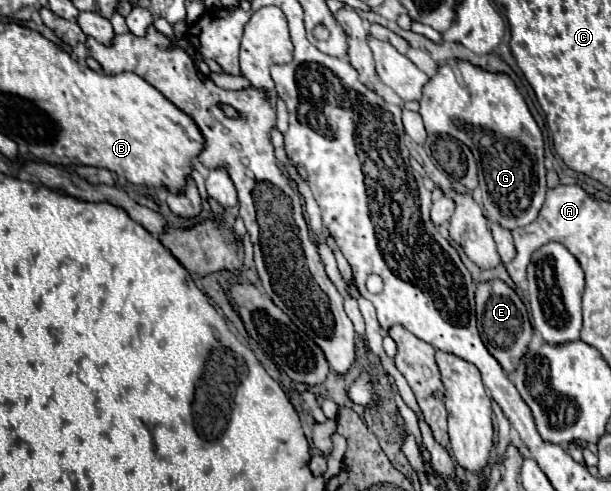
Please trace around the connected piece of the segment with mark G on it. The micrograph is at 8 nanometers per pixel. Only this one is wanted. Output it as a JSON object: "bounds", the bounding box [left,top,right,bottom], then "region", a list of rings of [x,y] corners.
{"bounds":[420,60,548,230],"region":[[[468,60],[454,66],[438,64],[436,74],[424,84],[420,116],[426,132],[450,134],[472,150],[478,164],[480,202],[492,220],[508,230],[536,220],[548,190],[544,140],[526,100],[508,74],[484,70]]]}

